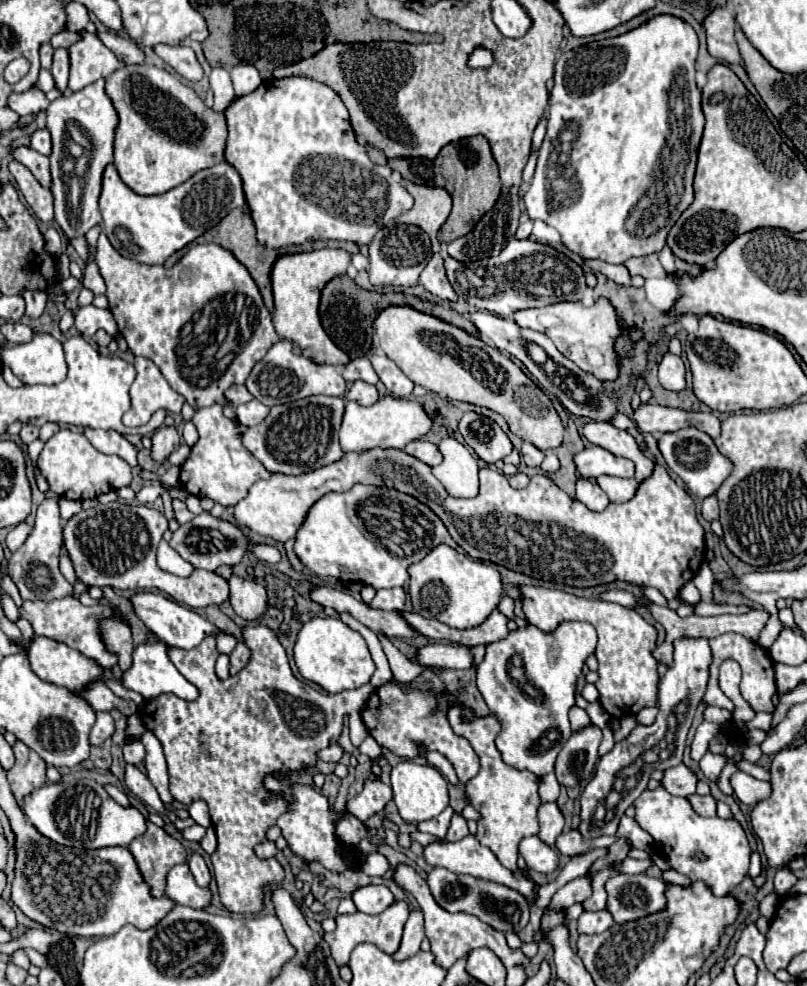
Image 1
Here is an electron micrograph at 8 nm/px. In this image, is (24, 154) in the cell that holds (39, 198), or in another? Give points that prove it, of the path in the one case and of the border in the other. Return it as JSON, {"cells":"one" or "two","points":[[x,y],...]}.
{"cells":"two","points":[[14,160],[25,165],[42,184],[42,187],[51,190]]}

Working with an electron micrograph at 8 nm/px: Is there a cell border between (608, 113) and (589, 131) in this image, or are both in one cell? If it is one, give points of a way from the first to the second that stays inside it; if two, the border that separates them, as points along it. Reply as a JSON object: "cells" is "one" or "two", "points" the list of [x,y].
{"cells":"one","points":[[598,122]]}

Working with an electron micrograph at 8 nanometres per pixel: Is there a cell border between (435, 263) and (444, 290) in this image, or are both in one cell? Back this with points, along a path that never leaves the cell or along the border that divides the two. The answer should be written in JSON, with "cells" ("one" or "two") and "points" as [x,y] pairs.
{"cells":"one","points":[[430,274]]}

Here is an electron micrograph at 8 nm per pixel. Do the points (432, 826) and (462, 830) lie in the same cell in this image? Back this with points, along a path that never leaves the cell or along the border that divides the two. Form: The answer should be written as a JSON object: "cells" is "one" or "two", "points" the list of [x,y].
{"cells":"two","points":[[445,838],[451,823],[452,815],[455,813]]}

